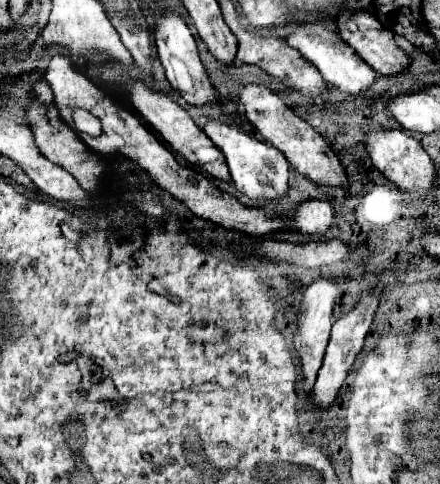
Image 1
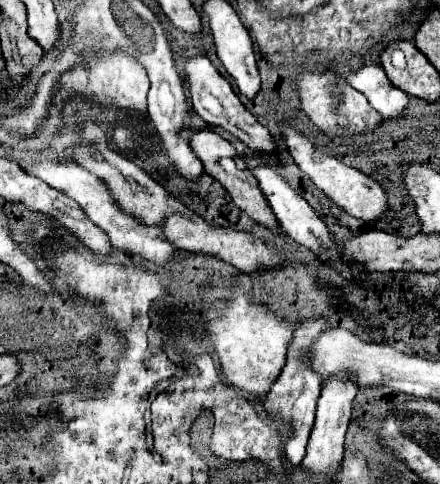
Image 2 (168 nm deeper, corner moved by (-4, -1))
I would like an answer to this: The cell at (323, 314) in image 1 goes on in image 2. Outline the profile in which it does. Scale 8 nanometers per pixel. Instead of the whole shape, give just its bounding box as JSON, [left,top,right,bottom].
[266,318,328,464]

